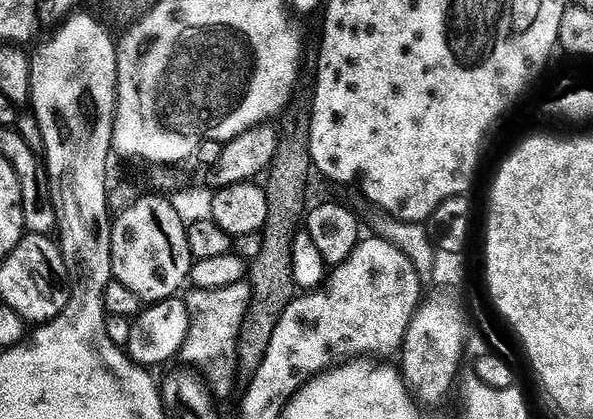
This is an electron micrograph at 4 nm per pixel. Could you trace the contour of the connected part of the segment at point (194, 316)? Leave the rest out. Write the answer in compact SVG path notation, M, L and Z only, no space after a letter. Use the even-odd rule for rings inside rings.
M242 281L214 291L193 289L190 292L190 295L184 296L189 306L189 328L187 341L183 341L179 356L180 362L198 367L215 386L225 387L234 382L237 374L237 339L252 300L252 289L248 282Z

